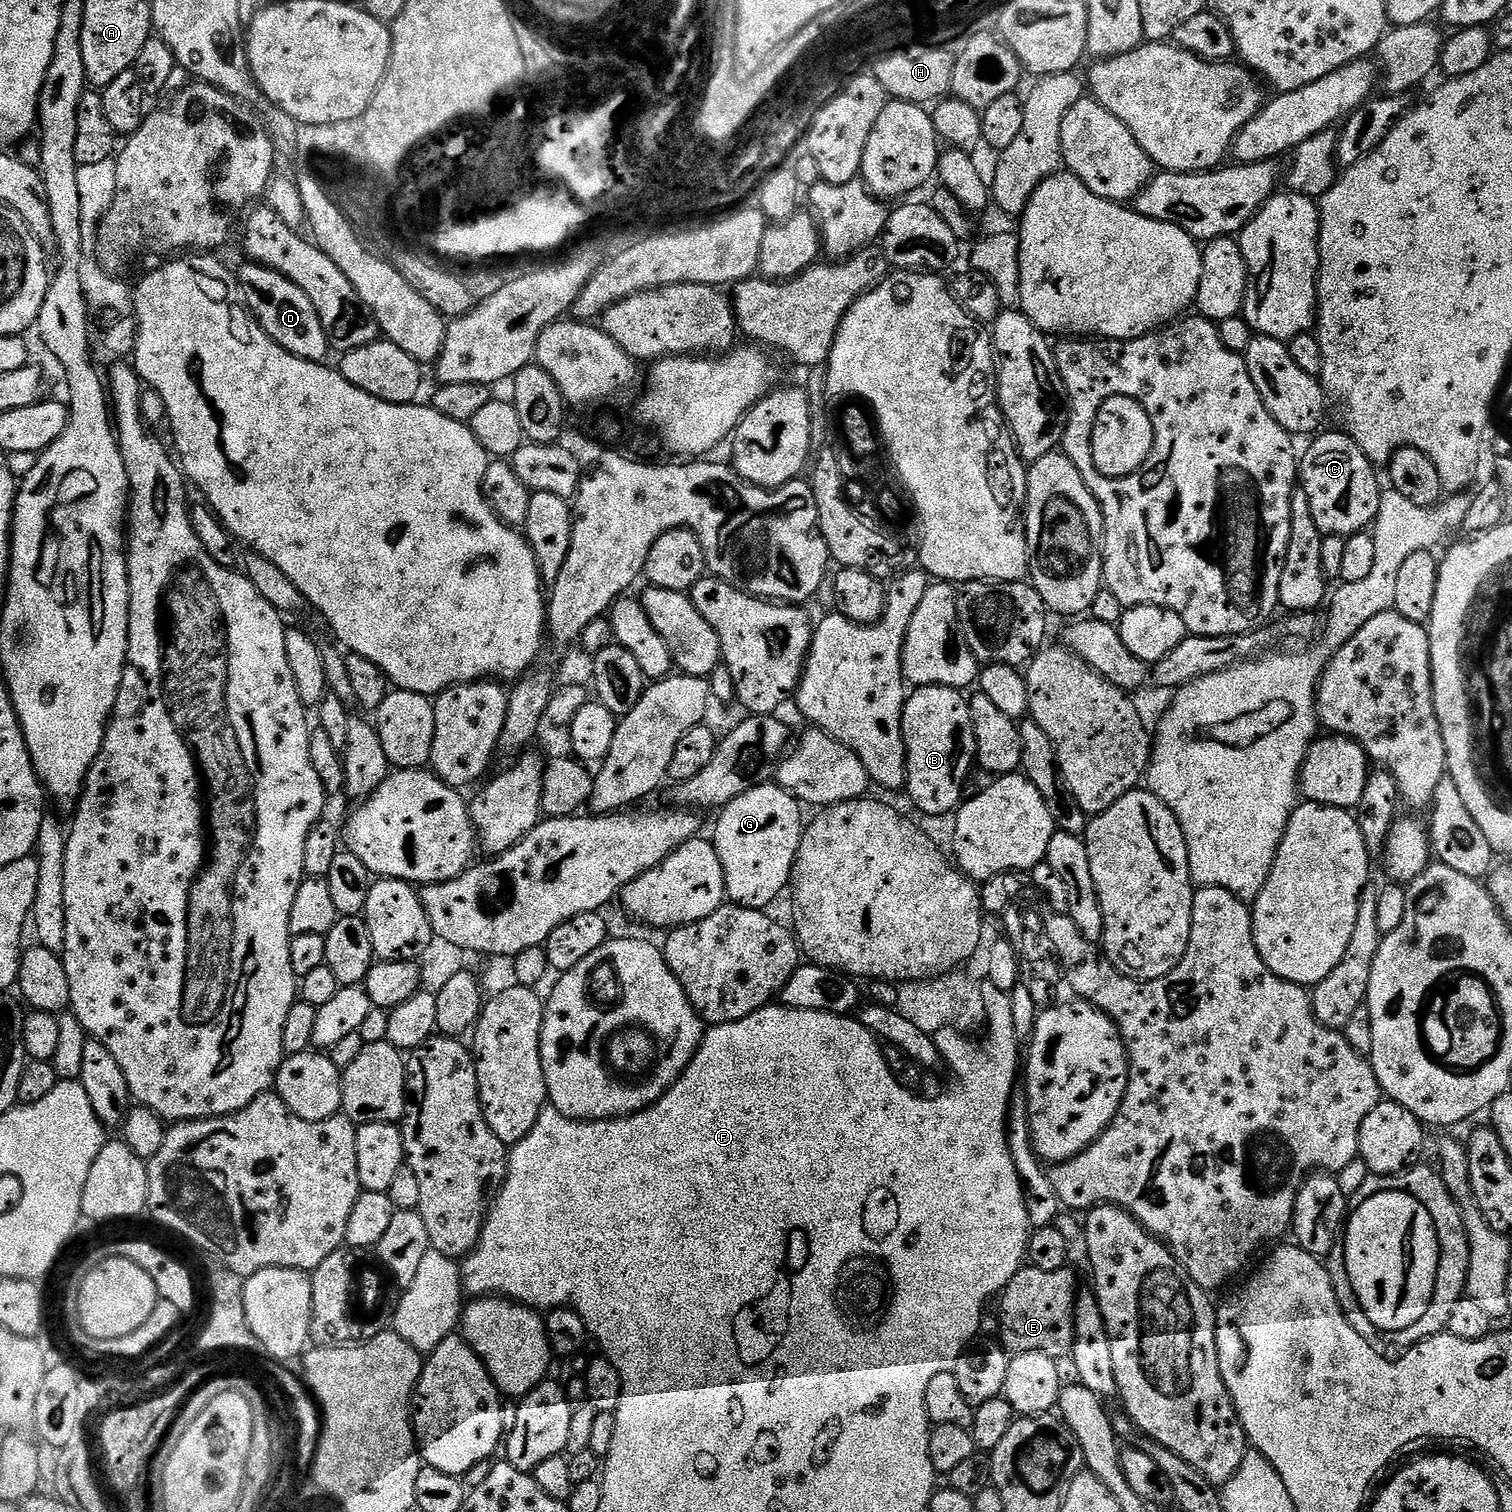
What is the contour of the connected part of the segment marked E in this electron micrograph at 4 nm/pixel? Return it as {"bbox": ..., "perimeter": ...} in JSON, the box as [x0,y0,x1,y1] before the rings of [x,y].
{"bbox":[998,1266,1078,1358],"perimeter":[[[1031,1266],[1021,1268],[1014,1278],[1010,1278],[1008,1285],[1000,1296],[1001,1300],[1001,1330],[998,1335],[999,1343],[1012,1356],[1027,1352],[1041,1352],[1053,1358],[1067,1357],[1074,1342],[1074,1306],[1078,1295],[1076,1276],[1071,1267],[1062,1270],[1038,1270]]]}

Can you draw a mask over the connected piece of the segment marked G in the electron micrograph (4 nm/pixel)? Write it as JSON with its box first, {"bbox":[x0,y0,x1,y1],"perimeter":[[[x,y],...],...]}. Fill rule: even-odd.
{"bbox":[710,783,805,909],"perimeter":[[[779,783],[757,784],[746,794],[719,809],[716,829],[710,833],[722,862],[727,899],[744,908],[767,909],[789,887],[805,825],[800,823],[801,803]]]}

